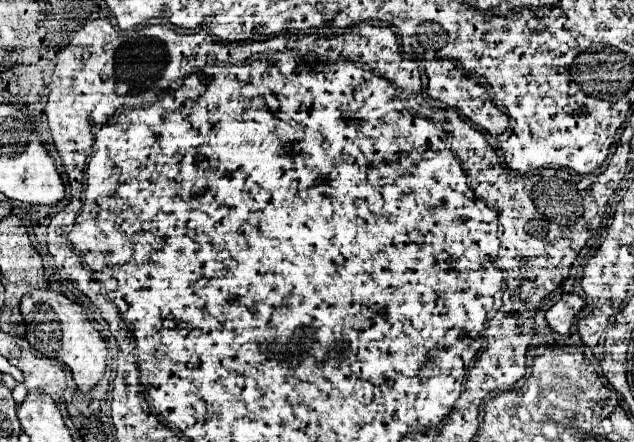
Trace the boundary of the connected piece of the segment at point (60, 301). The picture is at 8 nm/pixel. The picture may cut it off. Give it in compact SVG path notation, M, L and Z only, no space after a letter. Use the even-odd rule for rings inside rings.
M34 290L22 298L20 310L26 320L26 340L30 346L48 358L56 358L58 362L66 364L76 382L76 392L88 394L94 386L100 384L106 372L108 350L106 342L100 338L98 330L92 326L80 304L52 290Z

